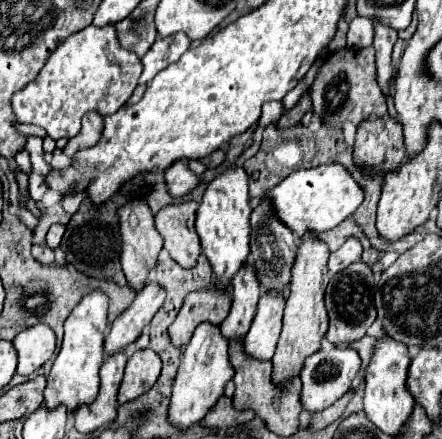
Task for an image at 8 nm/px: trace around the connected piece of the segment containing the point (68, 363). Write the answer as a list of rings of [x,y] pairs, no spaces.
[[[94,290],[80,300],[80,304],[72,310],[68,320],[64,322],[64,342],[60,354],[54,360],[52,372],[48,374],[48,386],[44,390],[44,406],[48,410],[56,410],[58,406],[66,406],[68,412],[78,410],[82,404],[92,404],[98,394],[100,376],[98,370],[104,362],[104,334],[108,330],[108,298],[104,292]]]

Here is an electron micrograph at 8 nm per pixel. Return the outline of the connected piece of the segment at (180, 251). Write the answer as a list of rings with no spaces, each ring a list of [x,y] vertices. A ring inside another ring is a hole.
[[[184,202],[184,204],[172,204],[162,208],[156,214],[156,230],[160,232],[160,236],[164,238],[164,248],[170,254],[170,258],[174,262],[178,262],[180,266],[192,268],[196,266],[196,258],[200,256],[200,240],[198,234],[194,230],[194,218],[196,218],[196,202]]]

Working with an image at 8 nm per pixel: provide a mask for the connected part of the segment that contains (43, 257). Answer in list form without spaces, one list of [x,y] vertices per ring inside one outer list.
[[[36,246],[32,248],[32,256],[36,256],[36,260],[42,264],[42,266],[50,266],[54,262],[54,250],[50,250],[48,246]]]

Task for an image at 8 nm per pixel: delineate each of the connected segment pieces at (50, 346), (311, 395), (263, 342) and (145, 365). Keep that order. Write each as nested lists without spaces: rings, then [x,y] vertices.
[[[36,324],[32,328],[26,328],[14,338],[14,348],[18,352],[18,374],[30,376],[34,374],[56,348],[56,334],[52,328],[44,324]]]
[[[336,346],[332,350],[320,350],[316,354],[312,354],[310,358],[306,358],[304,368],[302,368],[302,406],[308,412],[320,412],[326,410],[328,406],[332,406],[338,398],[342,398],[352,384],[352,378],[356,376],[356,372],[360,370],[360,356],[354,348],[350,346]]]
[[[262,292],[262,298],[258,302],[258,312],[244,340],[244,352],[250,358],[272,360],[276,342],[280,338],[282,312],[284,312],[284,298],[274,296],[270,292]]]
[[[146,348],[134,352],[126,364],[126,374],[118,392],[118,402],[124,404],[146,394],[156,384],[160,370],[162,370],[162,362],[154,350]]]

